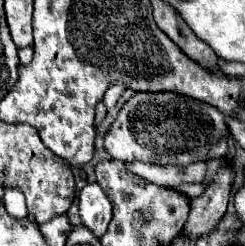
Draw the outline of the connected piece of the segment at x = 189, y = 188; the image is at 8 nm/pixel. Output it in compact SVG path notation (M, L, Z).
M183 184L175 187L174 189L178 192L183 192L183 194L187 194L187 196L192 199L202 194L206 187L207 185L204 184Z

